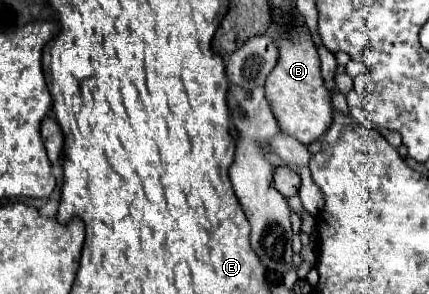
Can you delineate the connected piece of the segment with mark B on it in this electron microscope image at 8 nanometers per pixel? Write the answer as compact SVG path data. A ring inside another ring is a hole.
M295 27L295 31L287 31L279 39L279 61L265 81L265 97L279 123L279 129L285 135L295 137L299 143L309 145L329 129L333 121L333 109L329 91L325 89L319 73L317 49L311 41L307 27L301 27L301 31L303 35L299 35L299 27Z

